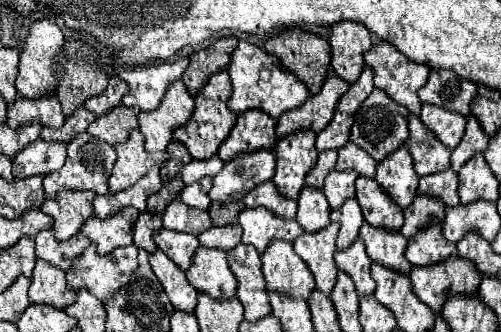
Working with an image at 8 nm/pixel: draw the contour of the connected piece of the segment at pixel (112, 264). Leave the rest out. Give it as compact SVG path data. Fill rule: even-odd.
M91 245L83 257L79 257L79 261L75 261L75 265L71 265L71 269L67 271L67 289L79 291L79 289L89 289L99 301L109 301L121 287L125 287L129 283L129 277L133 275L133 271L139 267L137 263L137 247L129 245L129 247L119 247L113 253L101 257L97 255L95 247Z

